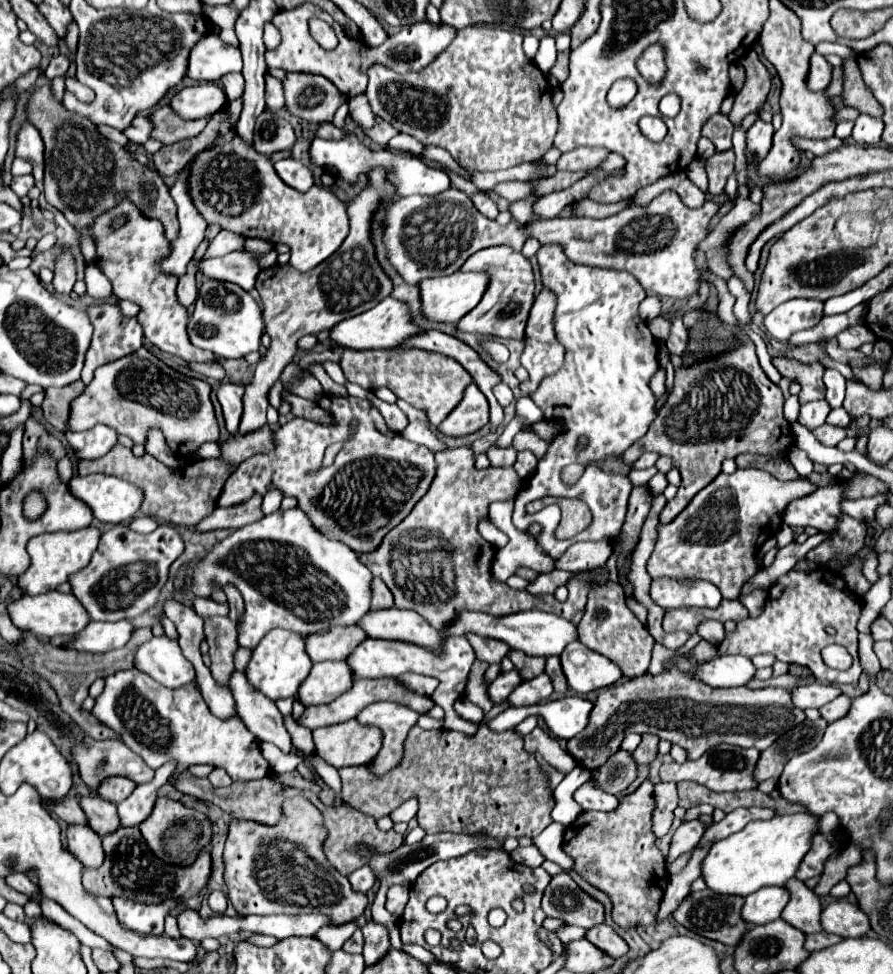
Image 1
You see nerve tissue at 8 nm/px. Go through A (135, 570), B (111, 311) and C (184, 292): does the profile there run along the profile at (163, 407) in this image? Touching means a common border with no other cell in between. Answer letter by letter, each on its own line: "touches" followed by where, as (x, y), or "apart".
A: apart
B: touches (113, 361)
C: apart

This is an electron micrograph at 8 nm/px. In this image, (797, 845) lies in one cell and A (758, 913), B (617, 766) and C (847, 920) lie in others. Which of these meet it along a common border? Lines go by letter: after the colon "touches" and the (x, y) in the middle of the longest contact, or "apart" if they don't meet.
A: touches (763, 887)
B: apart
C: apart

